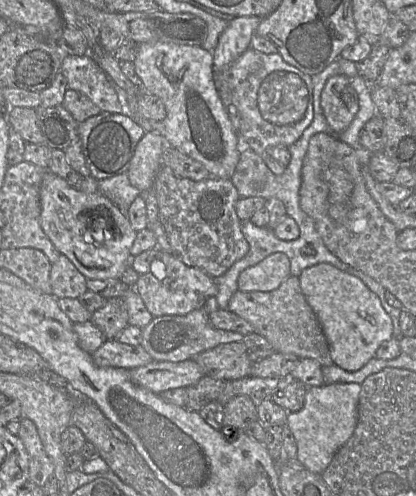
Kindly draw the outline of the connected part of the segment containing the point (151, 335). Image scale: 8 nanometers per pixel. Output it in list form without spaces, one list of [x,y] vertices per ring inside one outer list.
[[[203,309],[194,310],[183,316],[161,316],[153,320],[142,330],[141,346],[154,361],[181,362],[195,358],[198,354],[219,345],[240,342],[244,336],[240,333],[220,330],[210,323],[210,315]]]

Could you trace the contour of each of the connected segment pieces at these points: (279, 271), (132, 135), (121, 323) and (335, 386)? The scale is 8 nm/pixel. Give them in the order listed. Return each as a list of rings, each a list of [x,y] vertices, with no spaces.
[[[273,253],[248,267],[238,277],[238,289],[244,292],[270,292],[290,276],[290,260],[284,253]]]
[[[101,112],[79,123],[78,134],[92,177],[102,180],[127,173],[136,146],[145,130],[128,114]]]
[[[122,297],[107,300],[104,307],[93,313],[92,322],[104,335],[106,340],[117,339],[128,323],[128,311]]]
[[[333,383],[308,387],[302,409],[287,415],[287,426],[297,444],[296,459],[309,471],[321,475],[334,455],[353,435],[358,421],[361,384]]]

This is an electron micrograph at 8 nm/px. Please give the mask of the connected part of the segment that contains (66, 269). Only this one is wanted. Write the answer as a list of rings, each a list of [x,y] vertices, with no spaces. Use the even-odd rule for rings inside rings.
[[[63,254],[51,266],[50,284],[57,299],[78,299],[88,290],[87,278]]]

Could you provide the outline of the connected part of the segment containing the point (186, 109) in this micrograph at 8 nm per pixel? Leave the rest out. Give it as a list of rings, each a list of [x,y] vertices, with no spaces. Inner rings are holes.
[[[167,42],[141,43],[137,45],[133,63],[137,75],[142,80],[143,90],[159,97],[165,105],[167,115],[161,122],[161,135],[167,146],[202,163],[212,177],[231,179],[240,158],[242,141],[232,125],[229,112],[215,83],[213,53],[196,45]]]

